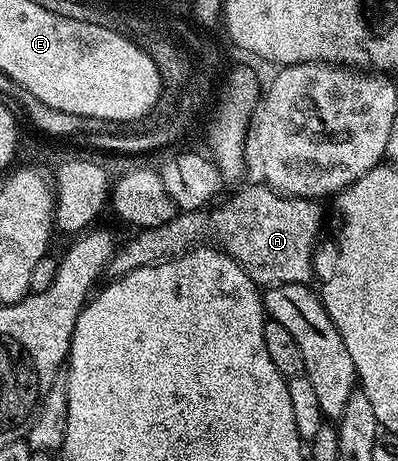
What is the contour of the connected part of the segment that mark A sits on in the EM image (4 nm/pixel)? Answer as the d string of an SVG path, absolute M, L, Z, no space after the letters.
M257 181L236 191L221 207L198 211L180 211L166 225L145 227L132 233L117 246L116 254L108 262L107 274L123 277L131 271L166 261L201 245L218 245L219 250L238 261L242 269L261 289L295 283L311 284L312 250L320 235L320 211L310 199L293 199L281 195L263 182Z

